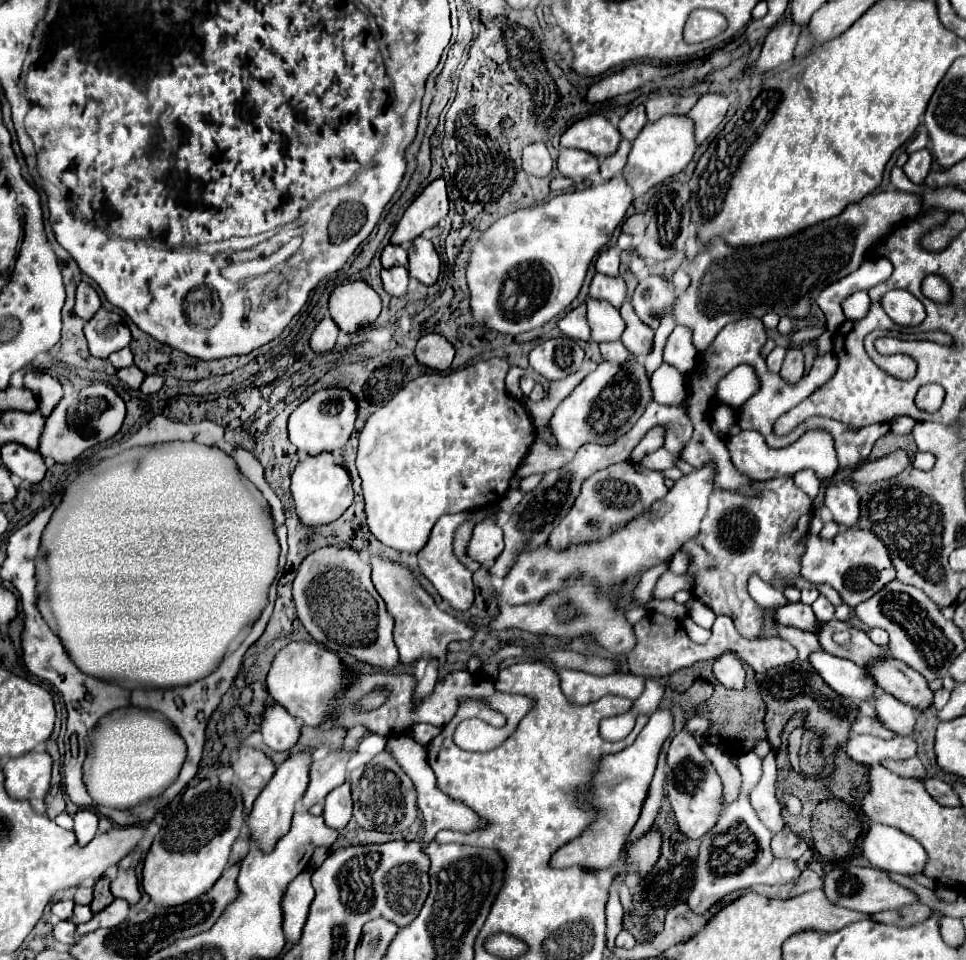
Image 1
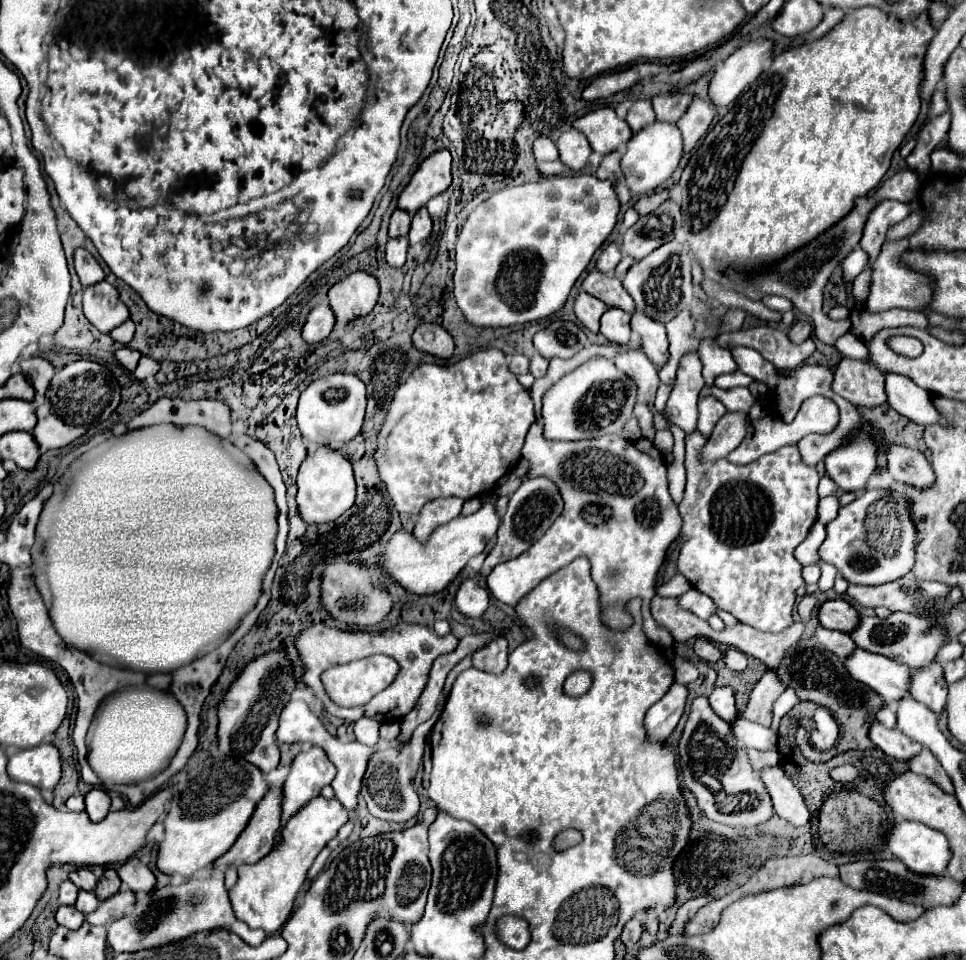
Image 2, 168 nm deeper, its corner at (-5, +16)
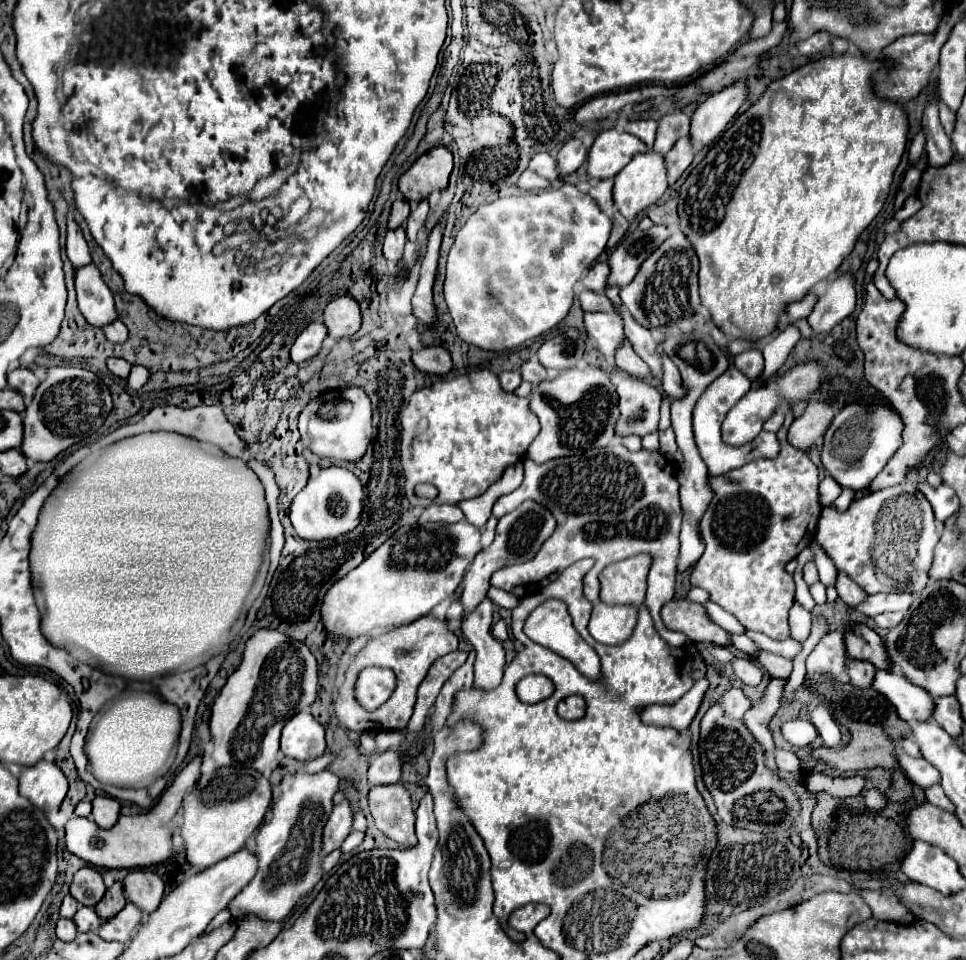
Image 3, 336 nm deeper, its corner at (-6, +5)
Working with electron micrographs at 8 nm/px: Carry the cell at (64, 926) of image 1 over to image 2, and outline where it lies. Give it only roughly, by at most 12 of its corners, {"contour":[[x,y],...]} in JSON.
{"contour":[[60,906],[56,922],[76,930],[84,922],[84,914],[74,906]]}

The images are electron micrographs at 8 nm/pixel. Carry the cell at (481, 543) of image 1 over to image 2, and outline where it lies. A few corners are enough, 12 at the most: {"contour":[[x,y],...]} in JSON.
{"contour":[[498,496],[436,528],[426,544],[404,530],[384,570],[418,596],[442,592],[496,538]]}

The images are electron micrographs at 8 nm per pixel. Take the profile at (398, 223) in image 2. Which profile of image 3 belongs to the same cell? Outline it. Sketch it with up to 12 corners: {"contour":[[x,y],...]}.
{"contour":[[403,197],[393,203],[387,225],[399,227],[411,205]]}

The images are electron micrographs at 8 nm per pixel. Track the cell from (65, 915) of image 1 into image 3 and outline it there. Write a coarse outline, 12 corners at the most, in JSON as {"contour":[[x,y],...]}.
{"contour":[[71,895],[63,899],[61,917],[71,919],[79,909]]}

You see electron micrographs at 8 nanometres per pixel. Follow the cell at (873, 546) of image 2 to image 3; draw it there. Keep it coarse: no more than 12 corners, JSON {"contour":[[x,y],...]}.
{"contour":[[913,483],[821,509],[817,541],[867,593],[913,593],[939,541]]}

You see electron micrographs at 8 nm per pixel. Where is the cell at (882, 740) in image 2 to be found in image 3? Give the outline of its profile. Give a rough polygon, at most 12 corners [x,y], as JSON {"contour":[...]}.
{"contour":[[901,747],[895,755],[901,769],[921,789],[941,781],[927,759],[913,759]]}

